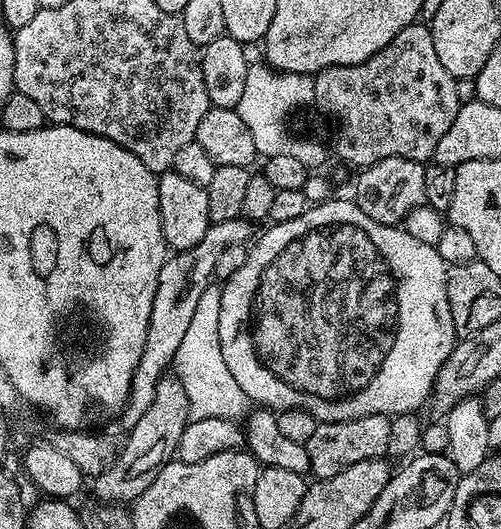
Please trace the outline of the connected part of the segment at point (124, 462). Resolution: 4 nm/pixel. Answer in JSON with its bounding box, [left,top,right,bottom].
[91,374,188,505]

